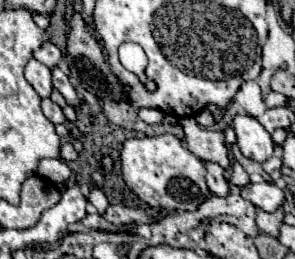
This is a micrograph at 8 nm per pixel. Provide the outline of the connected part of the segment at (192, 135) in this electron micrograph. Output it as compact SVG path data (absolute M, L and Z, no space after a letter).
M194 118L180 120L180 126L186 132L186 146L202 162L216 162L224 170L230 168L228 148L224 144L224 134L218 130L202 130Z

